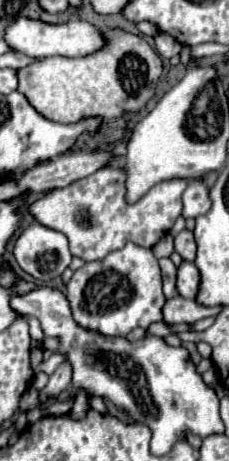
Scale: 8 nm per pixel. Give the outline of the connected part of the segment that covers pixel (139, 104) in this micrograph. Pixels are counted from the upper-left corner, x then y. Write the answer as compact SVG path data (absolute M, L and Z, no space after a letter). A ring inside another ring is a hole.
M105 29L103 39L103 49L97 49L87 57L37 59L17 71L17 91L23 93L43 117L59 123L77 123L79 119L91 115L105 117L105 127L95 137L87 135L83 143L75 145L75 149L95 149L101 139L121 139L129 121L123 119L125 113L137 115L141 109L145 109L163 71L159 55L139 35L127 33L123 29Z

